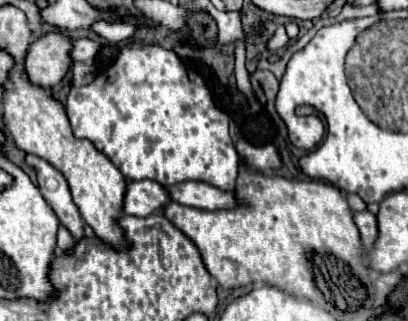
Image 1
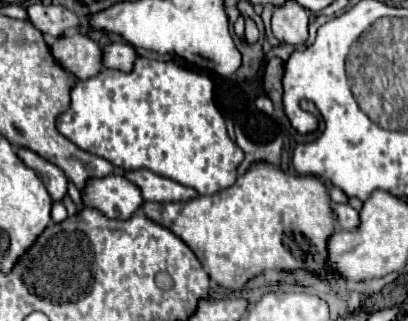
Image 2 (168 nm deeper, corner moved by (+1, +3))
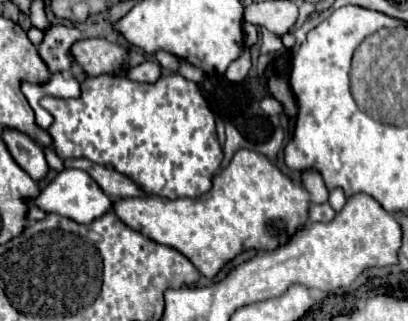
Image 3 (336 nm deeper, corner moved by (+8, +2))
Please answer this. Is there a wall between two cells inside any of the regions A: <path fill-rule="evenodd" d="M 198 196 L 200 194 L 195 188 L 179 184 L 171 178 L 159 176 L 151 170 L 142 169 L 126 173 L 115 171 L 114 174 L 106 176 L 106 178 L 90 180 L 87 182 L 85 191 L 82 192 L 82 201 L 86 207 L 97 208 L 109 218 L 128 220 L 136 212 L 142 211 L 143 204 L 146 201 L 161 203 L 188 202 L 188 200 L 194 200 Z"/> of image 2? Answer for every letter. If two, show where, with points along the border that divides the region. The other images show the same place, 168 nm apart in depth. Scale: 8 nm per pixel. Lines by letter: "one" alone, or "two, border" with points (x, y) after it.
A: two, border (124, 173), (128, 179), (138, 185), (145, 201)

